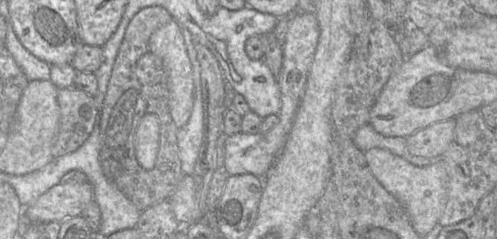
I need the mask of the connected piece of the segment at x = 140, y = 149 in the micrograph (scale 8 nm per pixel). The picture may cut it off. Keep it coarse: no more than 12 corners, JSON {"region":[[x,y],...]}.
{"region":[[145,114],[135,135],[135,153],[146,170],[154,168],[160,121]]}

